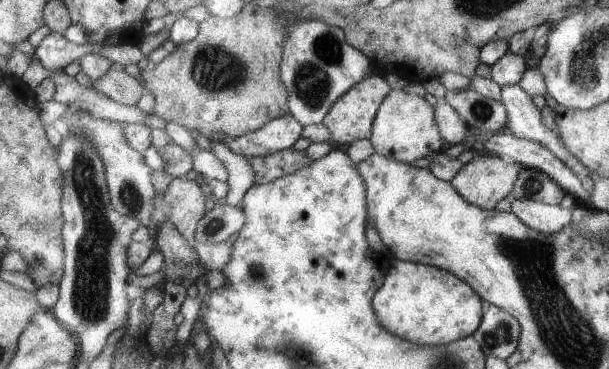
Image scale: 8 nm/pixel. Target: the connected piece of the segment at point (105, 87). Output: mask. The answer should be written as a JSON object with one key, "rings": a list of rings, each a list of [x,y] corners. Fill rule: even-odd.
{"rings":[[[120,67],[112,68],[101,80],[93,83],[93,87],[106,97],[130,107],[136,107],[143,94],[147,93],[144,83],[141,84],[135,76]]]}

